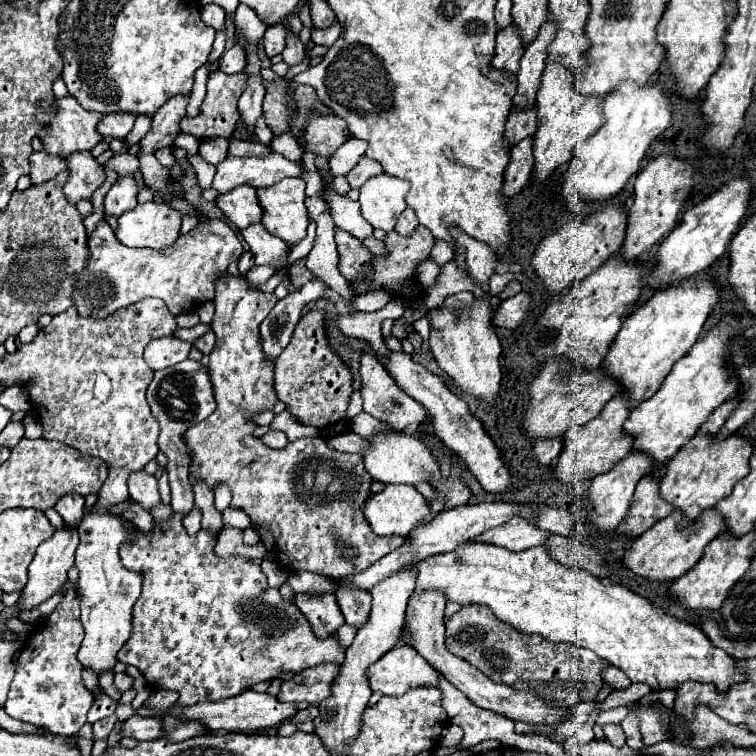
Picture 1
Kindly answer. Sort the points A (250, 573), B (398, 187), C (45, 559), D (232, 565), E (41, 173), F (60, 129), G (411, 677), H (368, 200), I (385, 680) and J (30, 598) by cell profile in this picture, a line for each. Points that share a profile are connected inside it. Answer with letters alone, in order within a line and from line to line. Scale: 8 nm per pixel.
A D
B H
C J
E
F
G I

